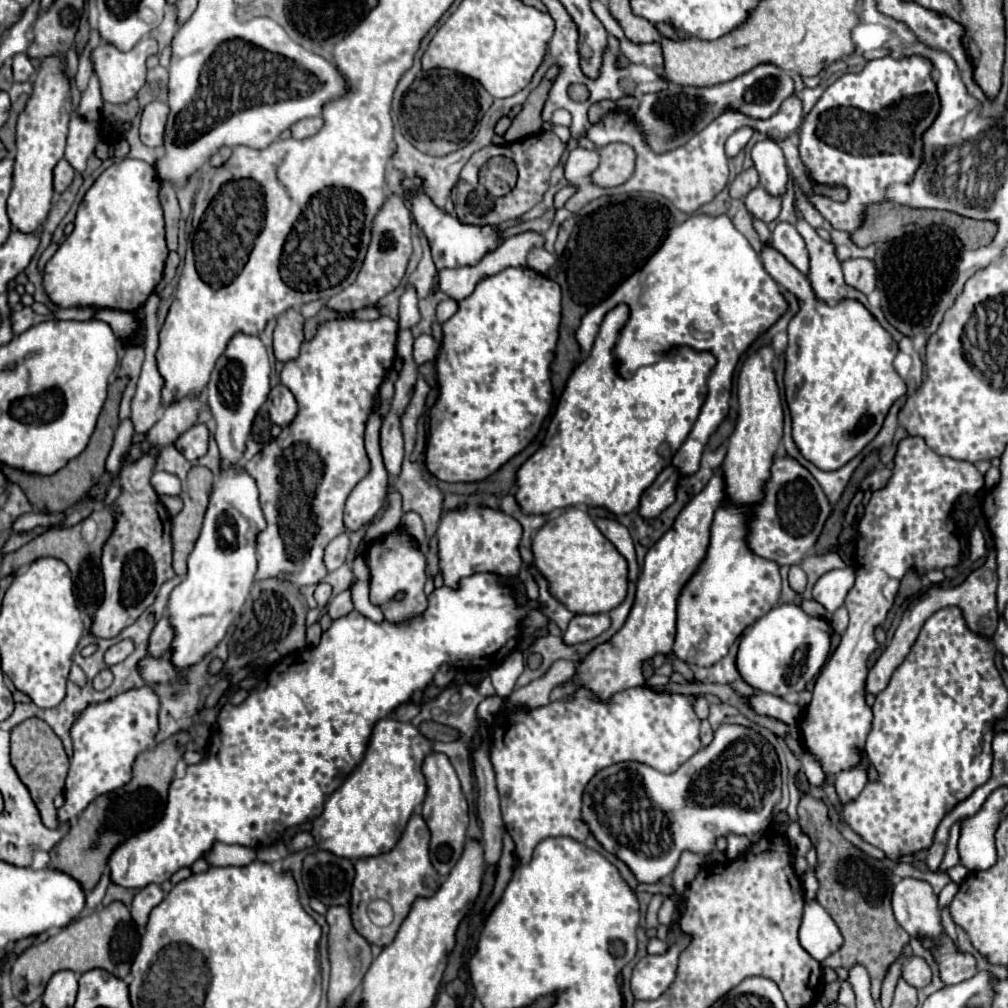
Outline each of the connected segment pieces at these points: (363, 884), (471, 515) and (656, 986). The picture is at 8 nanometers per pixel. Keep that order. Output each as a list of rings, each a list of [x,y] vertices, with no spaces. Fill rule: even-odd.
[[[419,813],[411,815],[401,841],[397,843],[397,847],[381,857],[369,857],[369,859],[357,859],[355,861],[355,879],[353,879],[353,889],[351,889],[351,919],[353,919],[353,927],[373,945],[385,947],[389,945],[395,935],[399,925],[403,923],[403,919],[407,917],[413,901],[417,897],[429,897],[433,895],[439,885],[441,885],[441,877],[433,868],[429,856],[429,840],[431,833],[427,823],[423,821],[423,817]],[[373,899],[385,899],[391,903],[395,919],[391,925],[387,927],[375,927],[367,915],[367,907]]]
[[[475,507],[447,511],[435,535],[439,541],[439,569],[451,589],[457,589],[459,581],[473,573],[497,573],[499,577],[515,579],[523,567],[519,553],[521,525],[501,511]]]
[[[679,945],[661,955],[645,955],[633,969],[631,991],[635,999],[657,999],[675,979]]]

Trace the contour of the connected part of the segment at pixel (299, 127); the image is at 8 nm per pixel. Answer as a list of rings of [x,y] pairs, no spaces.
[[[311,117],[311,119],[303,119],[299,123],[295,123],[291,127],[291,133],[295,139],[305,139],[305,137],[311,137],[315,135],[323,125],[323,119],[321,117]]]

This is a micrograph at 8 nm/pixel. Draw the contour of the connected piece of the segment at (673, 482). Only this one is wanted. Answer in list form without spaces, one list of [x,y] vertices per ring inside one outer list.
[[[665,467],[655,483],[641,495],[639,513],[641,517],[657,517],[665,507],[675,501],[675,487],[679,481],[679,473],[675,467]]]

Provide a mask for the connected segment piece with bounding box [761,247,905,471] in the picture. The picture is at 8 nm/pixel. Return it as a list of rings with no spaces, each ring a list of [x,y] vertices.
[[[765,247],[761,253],[765,271],[789,293],[795,295],[799,303],[797,315],[789,321],[789,345],[785,351],[785,397],[793,417],[793,441],[813,465],[823,471],[835,471],[851,461],[869,441],[879,433],[883,419],[895,399],[903,397],[905,381],[893,367],[893,359],[899,351],[893,337],[879,325],[873,313],[861,305],[857,299],[845,299],[835,305],[825,305],[817,301],[809,279],[799,273],[779,251]]]

